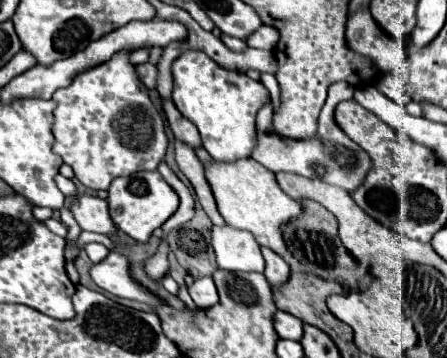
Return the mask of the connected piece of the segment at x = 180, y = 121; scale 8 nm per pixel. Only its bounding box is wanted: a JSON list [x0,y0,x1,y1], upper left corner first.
[163,102,201,150]

